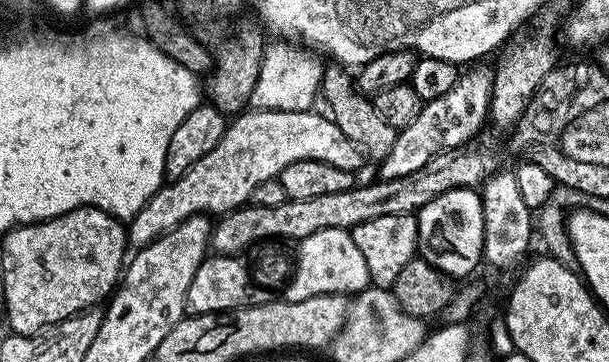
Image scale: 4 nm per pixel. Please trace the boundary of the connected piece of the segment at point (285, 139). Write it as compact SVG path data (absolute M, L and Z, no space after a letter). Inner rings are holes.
M249 109L244 113L238 114L226 126L223 137L203 161L195 161L183 177L166 182L155 194L135 213L127 223L127 243L130 248L140 249L151 245L165 235L171 229L178 227L183 221L187 221L193 215L203 215L208 213L210 216L217 217L227 211L235 211L239 207L248 204L252 197L252 191L268 179L276 179L280 176L291 161L323 161L327 165L335 165L339 169L347 169L351 172L358 170L357 166L363 163L363 156L357 147L343 134L343 129L335 125L328 114L316 115L316 110L305 112L281 112L281 111L262 111Z

